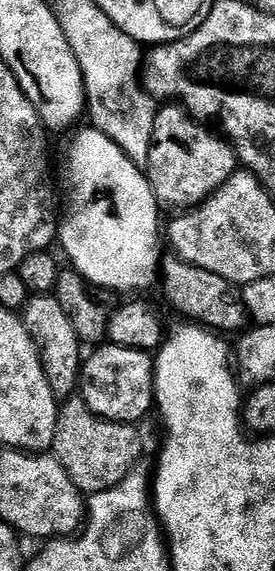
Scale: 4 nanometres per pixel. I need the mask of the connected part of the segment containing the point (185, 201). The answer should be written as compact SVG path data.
M164 105L157 110L146 168L148 184L154 189L157 203L165 208L195 209L205 203L231 175L236 174L238 160L231 143L208 131L211 130L179 105Z

